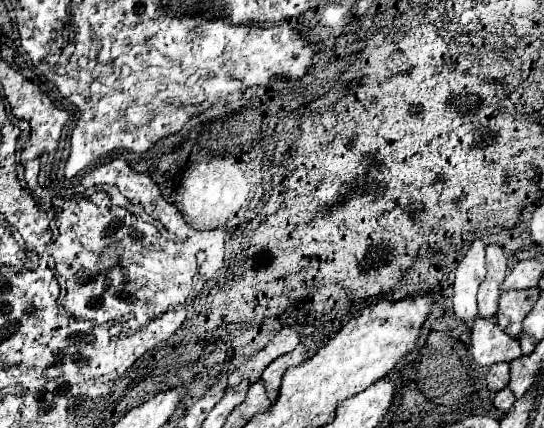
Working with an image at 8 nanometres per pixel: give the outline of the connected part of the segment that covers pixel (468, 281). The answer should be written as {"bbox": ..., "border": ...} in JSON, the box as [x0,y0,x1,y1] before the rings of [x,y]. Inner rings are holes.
{"bbox":[453,240,485,320],"border":[[[475,240],[461,260],[453,282],[453,312],[459,320],[473,320],[477,316],[477,288],[485,278],[485,244]]]}

